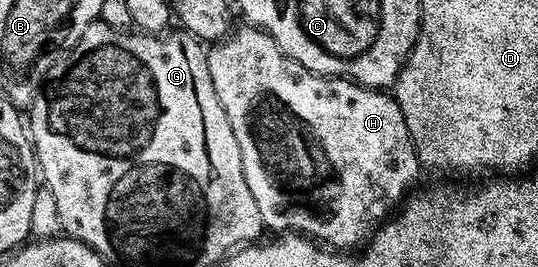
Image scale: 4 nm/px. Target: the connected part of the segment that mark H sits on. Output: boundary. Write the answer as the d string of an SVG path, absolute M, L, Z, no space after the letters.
M244 23L241 29L234 29L227 35L221 36L207 50L210 79L214 83L214 91L218 91L218 103L222 103L226 111L226 119L230 119L234 139L238 139L238 151L242 151L242 171L246 175L246 187L250 187L250 195L254 195L254 203L258 203L258 211L262 215L265 226L269 230L276 229L272 231L291 231L307 235L328 247L352 247L348 245L358 242L364 232L366 235L373 227L379 226L405 200L409 192L408 184L415 179L416 172L421 172L422 169L416 157L416 147L412 144L412 132L406 127L406 119L402 115L399 103L391 92L370 89L346 77L310 72L306 67L302 67L302 63L290 59L282 52L270 34L263 29L257 29L251 23Z

